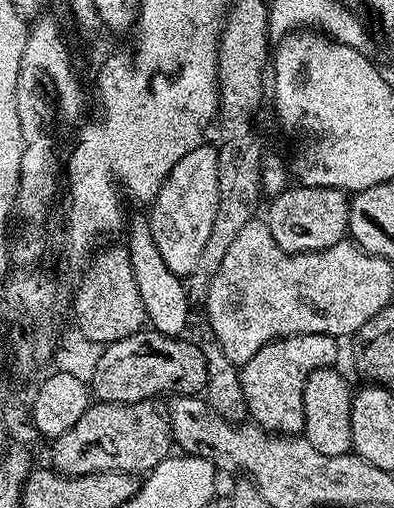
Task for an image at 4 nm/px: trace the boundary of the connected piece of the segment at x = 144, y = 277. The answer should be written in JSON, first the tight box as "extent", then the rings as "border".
{"extent":[125,214,189,338],"border":[[[135,214],[126,219],[125,222],[125,245],[129,252],[129,260],[133,264],[133,276],[137,276],[137,288],[141,292],[141,300],[145,304],[145,312],[147,313],[147,321],[150,329],[161,332],[170,338],[180,337],[184,332],[183,329],[187,326],[187,309],[189,303],[187,301],[187,287],[184,279],[178,274],[169,272],[169,268],[163,260],[161,254],[157,252],[157,244],[153,241],[153,232],[151,231],[150,221],[146,217],[143,218],[139,214]]]}

